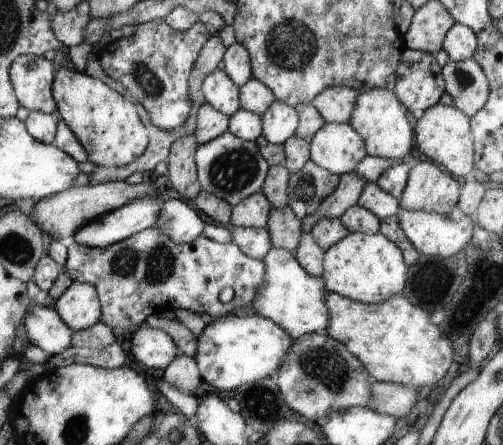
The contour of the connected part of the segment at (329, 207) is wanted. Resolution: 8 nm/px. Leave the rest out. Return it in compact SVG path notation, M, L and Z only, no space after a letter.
M351 172L350 174L341 175L341 181L337 185L337 189L329 195L326 199L321 201L321 204L315 209L313 215L305 217L302 220L302 231L311 231L311 227L319 221L319 219L325 219L329 217L331 219L341 218L341 215L358 204L361 191L365 187L365 183L368 183L359 177L357 173Z

